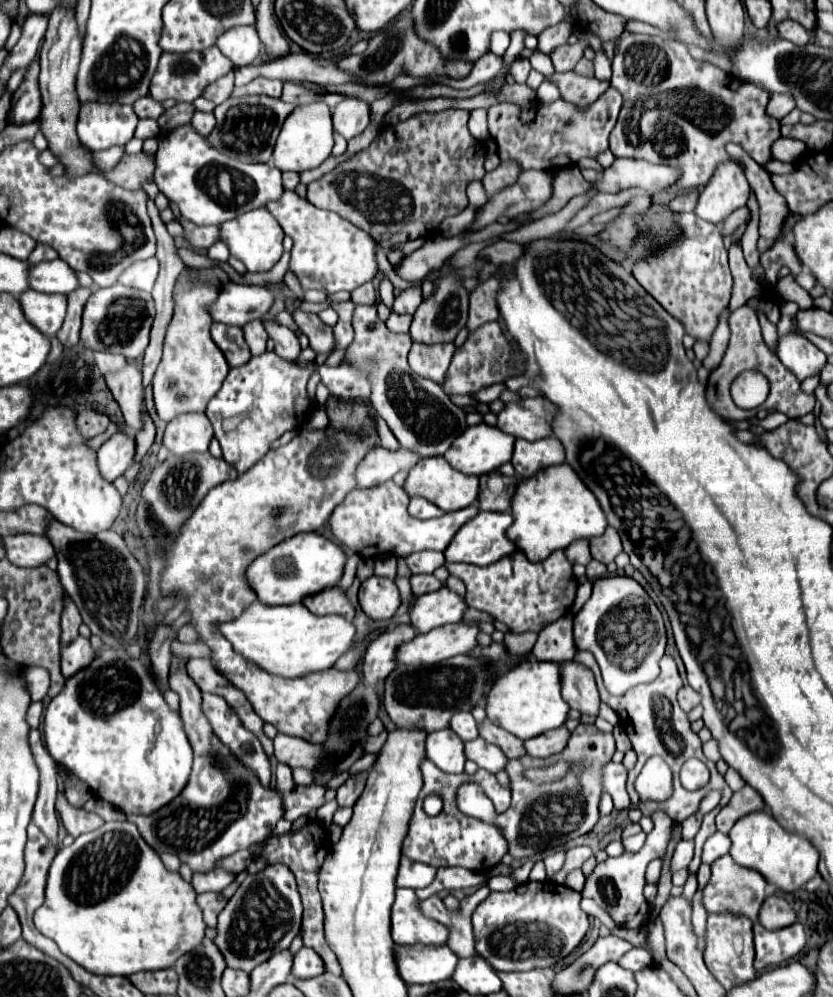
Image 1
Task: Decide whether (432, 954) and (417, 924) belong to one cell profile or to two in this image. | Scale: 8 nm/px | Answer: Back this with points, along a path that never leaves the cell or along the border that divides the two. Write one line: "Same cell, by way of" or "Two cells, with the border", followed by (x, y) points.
Two cells, with the border (396, 944), (402, 946), (402, 948), (412, 947), (418, 944), (447, 944)

